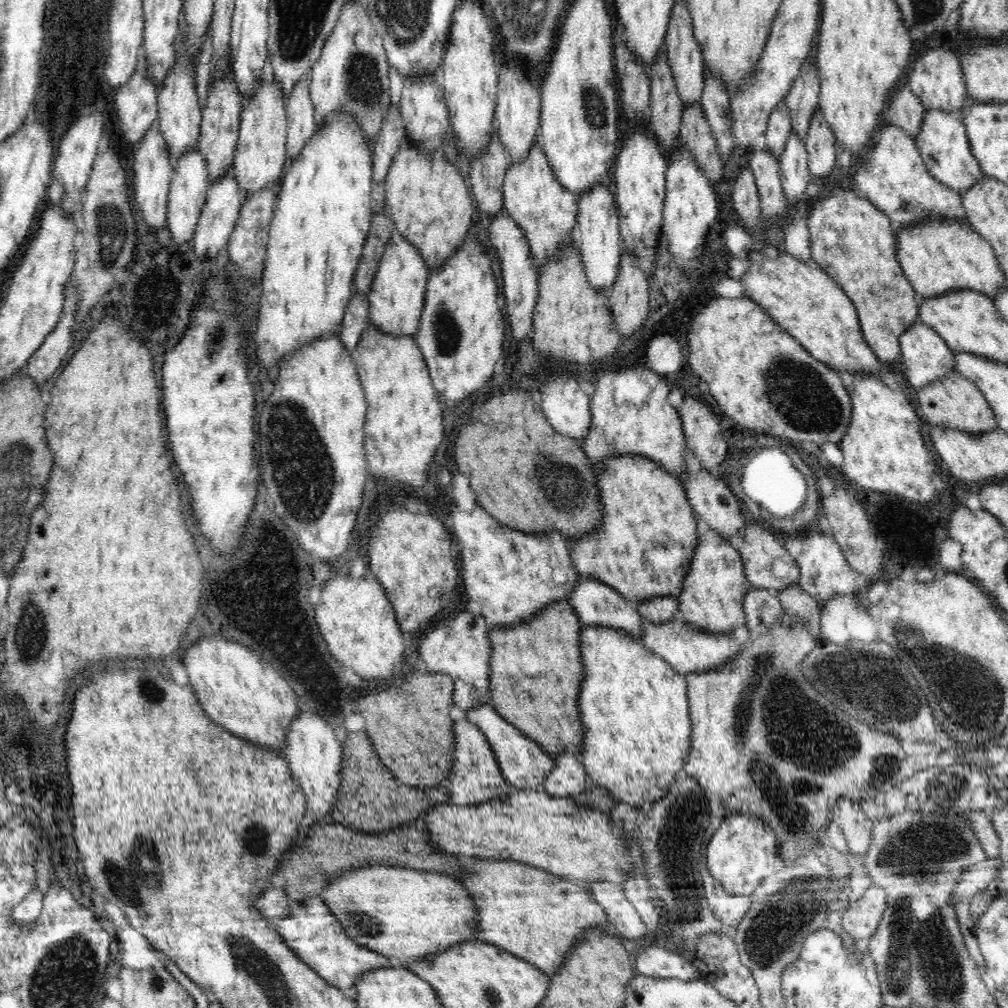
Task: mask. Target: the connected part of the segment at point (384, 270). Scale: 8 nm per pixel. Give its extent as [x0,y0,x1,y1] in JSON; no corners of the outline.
[367,228,429,338]

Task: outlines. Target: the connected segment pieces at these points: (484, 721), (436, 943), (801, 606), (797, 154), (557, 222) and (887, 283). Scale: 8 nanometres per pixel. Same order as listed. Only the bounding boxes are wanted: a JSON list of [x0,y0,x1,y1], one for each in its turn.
[[463,704,554,792],[321,866,477,968],[776,584,821,641],[779,129,811,207],[503,139,579,272],[805,186,920,365]]

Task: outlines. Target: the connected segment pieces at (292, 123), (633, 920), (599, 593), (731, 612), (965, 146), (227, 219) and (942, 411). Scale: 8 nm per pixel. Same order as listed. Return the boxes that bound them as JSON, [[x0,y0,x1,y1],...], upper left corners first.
[[286,74,317,160],[586,882,647,940],[568,575,641,640],[678,527,750,633],[913,109,984,194],[194,167,242,261],[917,372,998,433]]

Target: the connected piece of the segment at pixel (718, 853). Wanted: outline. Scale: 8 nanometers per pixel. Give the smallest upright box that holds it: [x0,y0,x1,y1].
[706,813,779,895]

